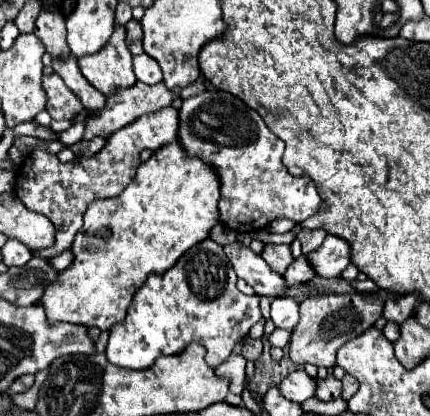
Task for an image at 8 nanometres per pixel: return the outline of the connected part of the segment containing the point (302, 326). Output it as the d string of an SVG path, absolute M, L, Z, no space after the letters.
M360 293L350 295L312 295L302 301L302 313L298 327L292 333L290 339L290 359L298 365L316 365L316 367L334 367L336 365L336 351L348 343L350 339L362 335L376 323L376 311L378 317L382 317L384 307L384 295L376 295L372 303L366 303Z

